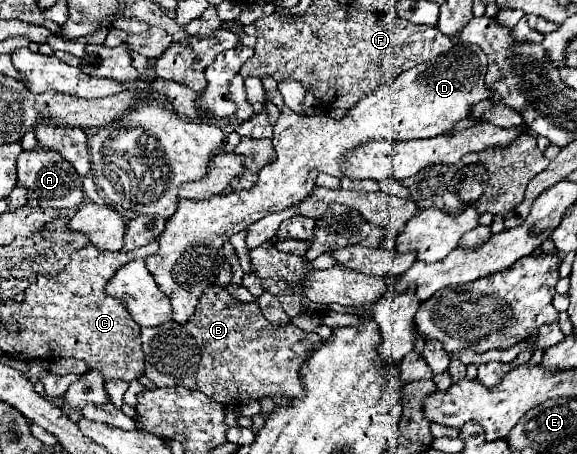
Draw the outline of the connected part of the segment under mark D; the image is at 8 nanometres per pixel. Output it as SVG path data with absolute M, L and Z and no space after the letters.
M458 43L448 53L404 71L392 85L382 85L378 91L364 97L342 121L334 121L328 115L296 115L285 105L277 82L270 76L263 77L265 94L280 110L272 139L278 159L262 167L258 183L248 191L214 195L198 203L182 199L176 213L166 221L166 227L158 237L158 251L144 259L160 291L164 291L164 295L170 299L172 319L178 323L192 319L200 295L206 287L216 283L222 269L224 241L228 241L234 233L248 229L248 225L256 223L258 219L304 201L304 197L308 197L308 193L314 189L314 171L342 177L340 157L362 141L438 137L440 133L448 133L456 121L466 119L470 111L472 117L478 119L496 101L496 95L492 97L492 91L484 85L486 71L488 61L482 49L478 45Z

